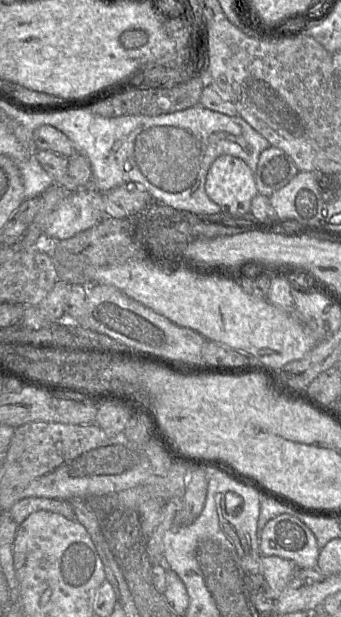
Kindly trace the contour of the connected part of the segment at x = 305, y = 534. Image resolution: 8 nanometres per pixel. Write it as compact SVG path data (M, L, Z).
M281 514L267 522L259 537L259 549L262 555L287 559L296 568L316 568L320 552L314 533L301 520L289 514Z

